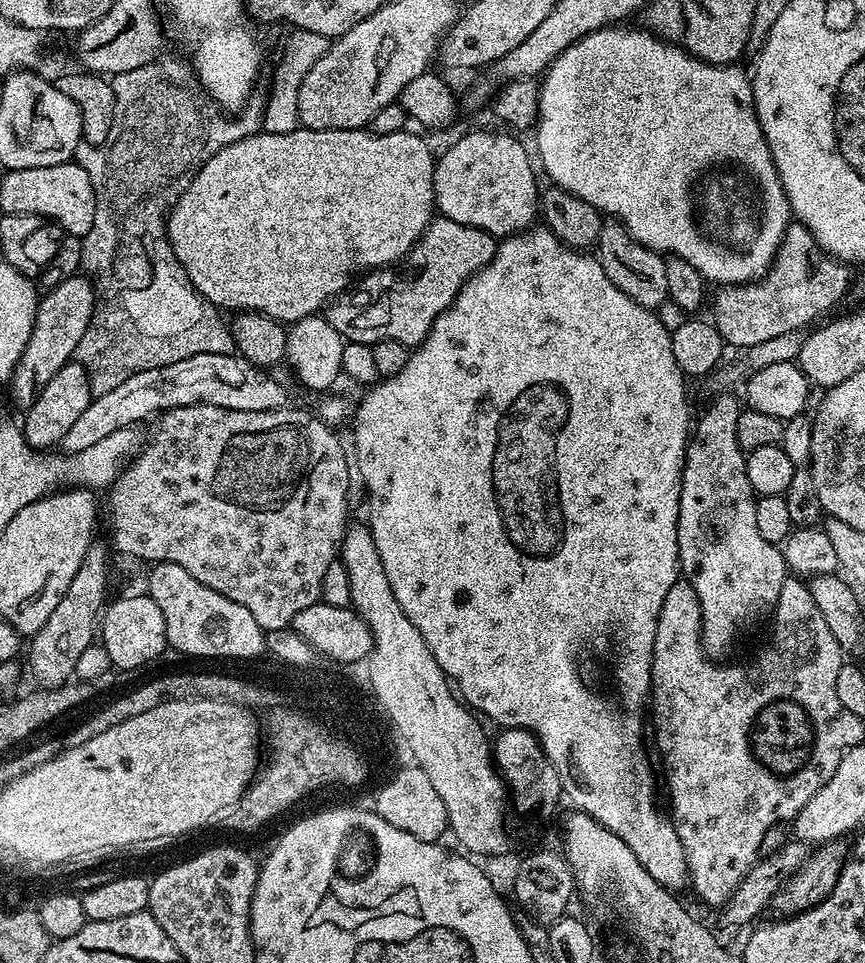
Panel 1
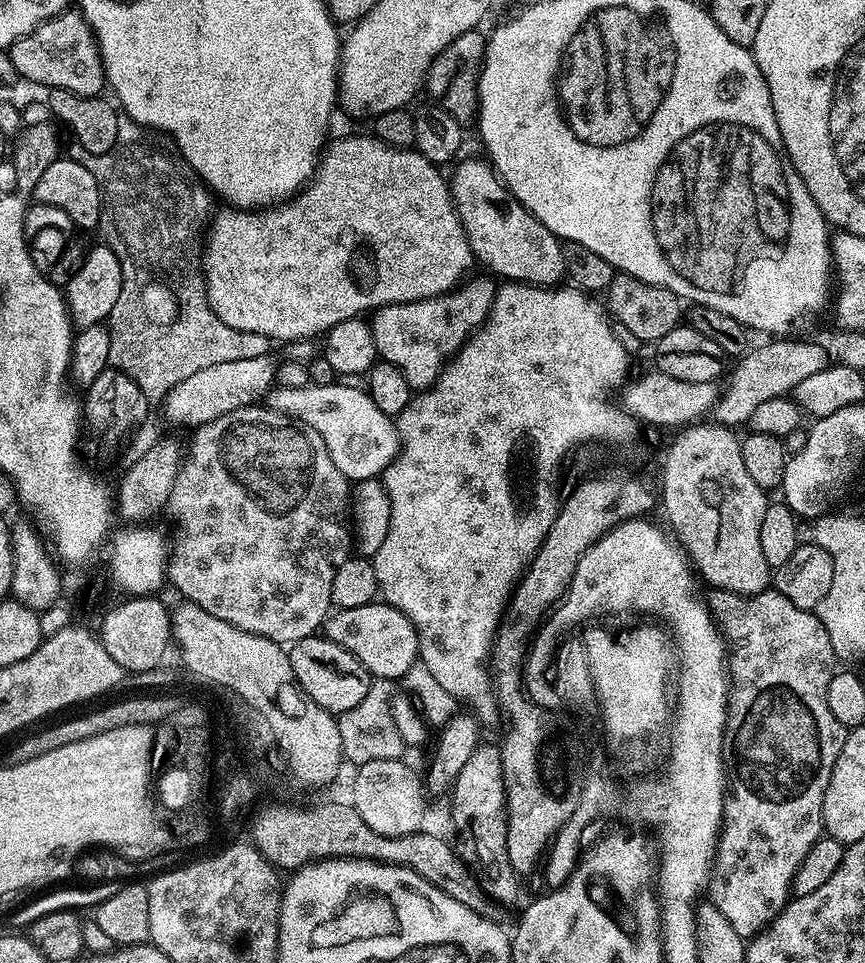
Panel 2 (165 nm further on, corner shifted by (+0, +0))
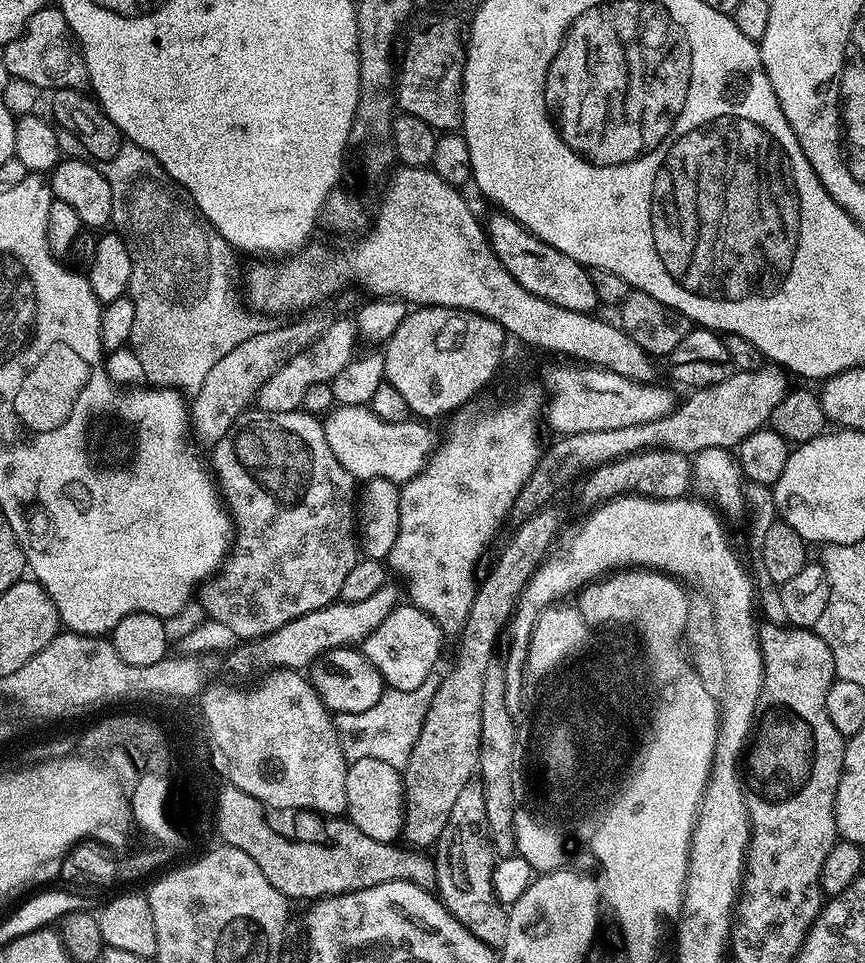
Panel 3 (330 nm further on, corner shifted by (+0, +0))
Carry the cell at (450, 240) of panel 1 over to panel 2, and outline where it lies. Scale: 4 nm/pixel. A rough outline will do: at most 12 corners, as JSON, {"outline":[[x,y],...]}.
{"outline":[[491,275],[371,313],[379,359],[414,390],[488,319]]}

